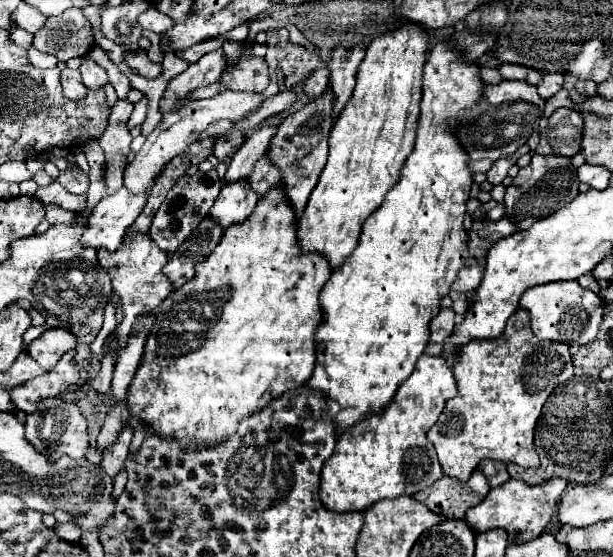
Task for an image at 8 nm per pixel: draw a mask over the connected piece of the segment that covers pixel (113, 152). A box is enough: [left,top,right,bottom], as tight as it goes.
[99,99,133,195]

